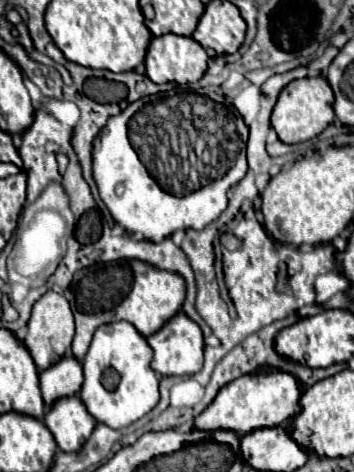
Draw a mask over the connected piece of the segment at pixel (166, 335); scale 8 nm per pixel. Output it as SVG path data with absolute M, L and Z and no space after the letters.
M179 311L173 319L169 319L157 333L147 337L149 347L153 349L151 367L159 375L179 375L189 377L201 371L203 367L203 333L195 321L191 321L183 311Z

